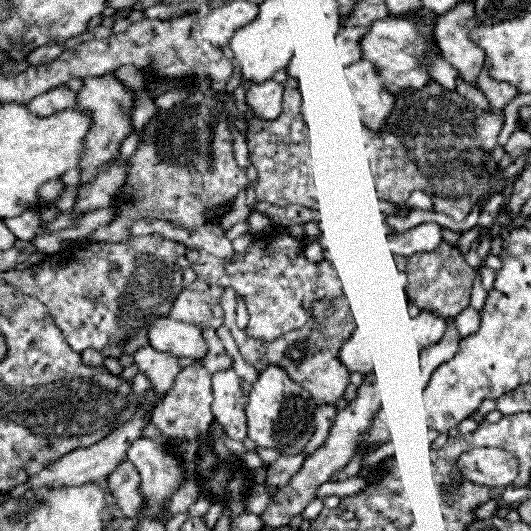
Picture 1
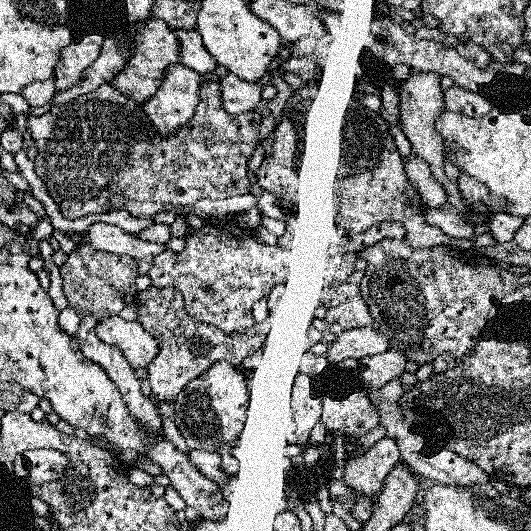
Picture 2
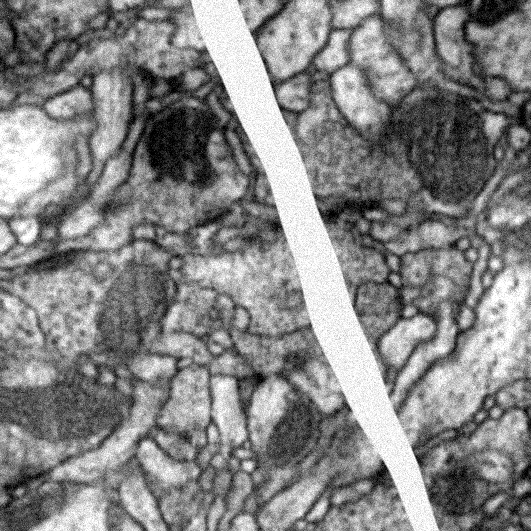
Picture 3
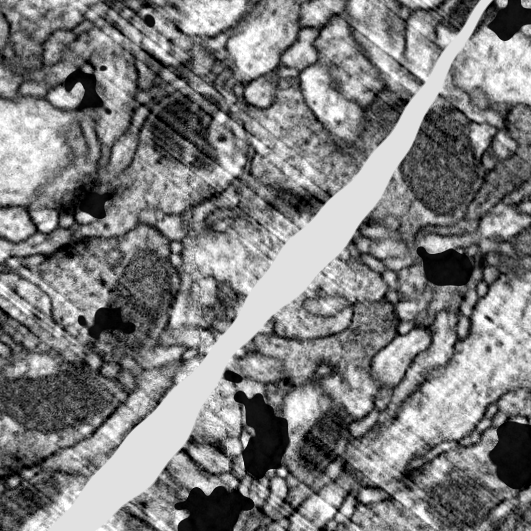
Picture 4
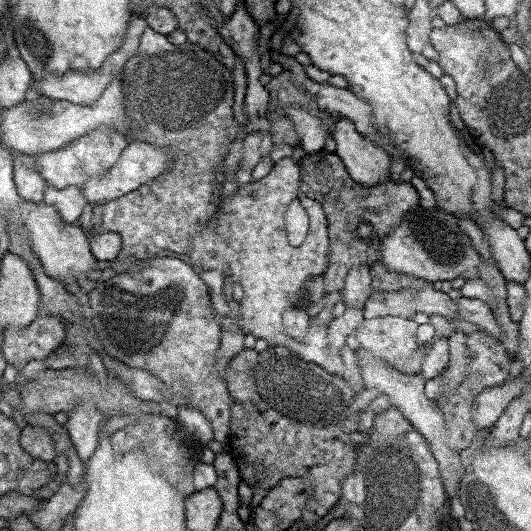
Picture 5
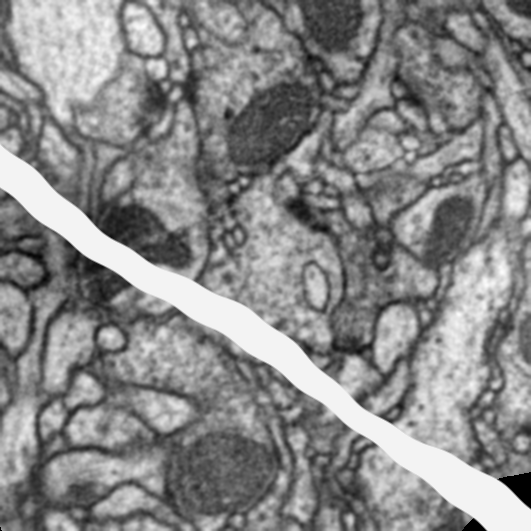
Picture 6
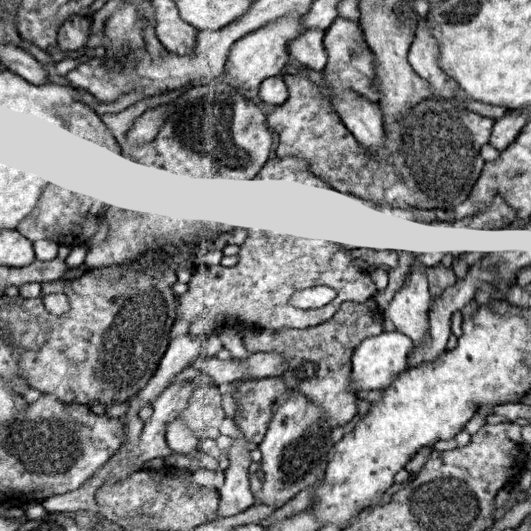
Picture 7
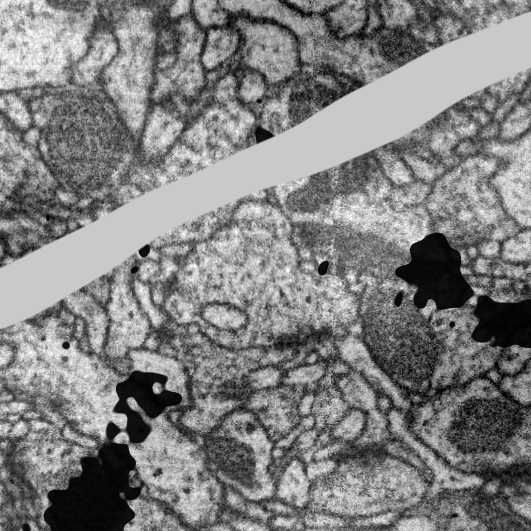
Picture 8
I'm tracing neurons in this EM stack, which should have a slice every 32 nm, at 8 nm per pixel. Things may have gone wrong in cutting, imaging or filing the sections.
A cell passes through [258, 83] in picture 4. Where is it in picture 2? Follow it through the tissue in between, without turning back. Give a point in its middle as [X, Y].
[239, 96]

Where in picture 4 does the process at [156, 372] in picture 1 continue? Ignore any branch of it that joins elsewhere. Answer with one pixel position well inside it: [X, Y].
[161, 356]

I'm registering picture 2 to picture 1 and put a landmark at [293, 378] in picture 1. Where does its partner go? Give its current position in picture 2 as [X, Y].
[199, 371]

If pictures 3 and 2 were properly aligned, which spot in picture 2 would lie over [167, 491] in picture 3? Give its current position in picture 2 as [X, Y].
[364, 490]

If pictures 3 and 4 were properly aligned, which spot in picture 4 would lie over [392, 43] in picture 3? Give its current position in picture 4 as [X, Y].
[362, 42]

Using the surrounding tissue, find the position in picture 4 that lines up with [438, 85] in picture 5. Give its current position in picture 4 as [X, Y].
[470, 428]

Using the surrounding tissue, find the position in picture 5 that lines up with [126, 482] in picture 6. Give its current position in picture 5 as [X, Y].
[86, 107]

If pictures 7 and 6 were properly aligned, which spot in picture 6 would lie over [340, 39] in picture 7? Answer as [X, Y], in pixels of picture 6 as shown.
[85, 422]

